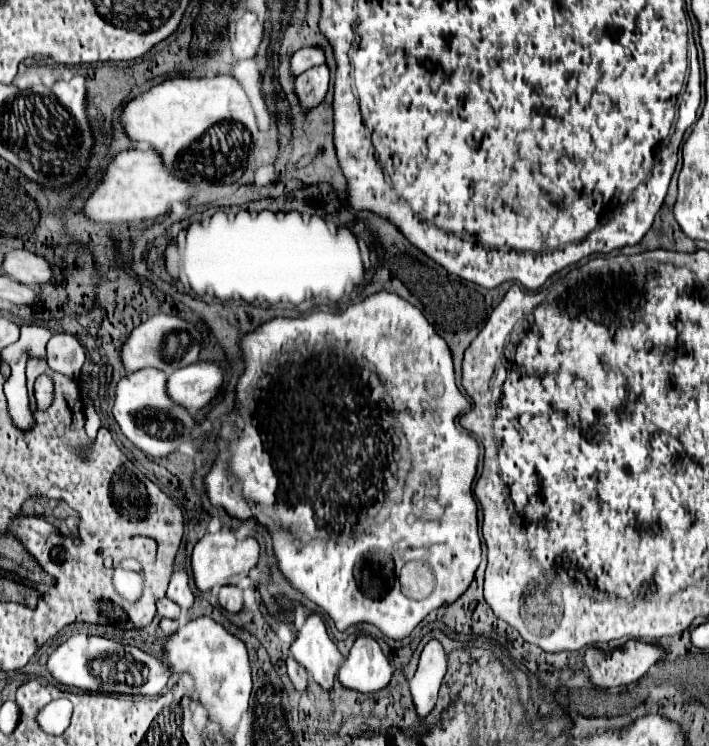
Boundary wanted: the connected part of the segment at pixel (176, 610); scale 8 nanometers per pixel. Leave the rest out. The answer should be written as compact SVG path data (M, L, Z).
M164 597L164 599L160 599L160 601L158 601L158 617L178 619L178 615L180 615L180 607L178 607L172 599Z

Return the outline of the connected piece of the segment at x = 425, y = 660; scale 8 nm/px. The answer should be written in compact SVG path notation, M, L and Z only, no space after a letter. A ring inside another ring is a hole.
M432 639L422 649L416 675L410 679L410 693L414 697L420 717L426 717L438 697L440 683L446 675L446 651L438 639Z

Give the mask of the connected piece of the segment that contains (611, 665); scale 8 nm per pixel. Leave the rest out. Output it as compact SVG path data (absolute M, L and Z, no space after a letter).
M632 639L612 653L590 647L584 655L584 669L590 673L594 685L618 687L638 681L666 655L668 653L660 643L644 643Z

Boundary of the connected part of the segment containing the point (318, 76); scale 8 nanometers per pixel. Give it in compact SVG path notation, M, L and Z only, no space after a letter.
M326 63L310 67L308 71L304 71L304 75L296 77L296 95L306 109L318 105L326 97L328 87L330 87L330 69Z

